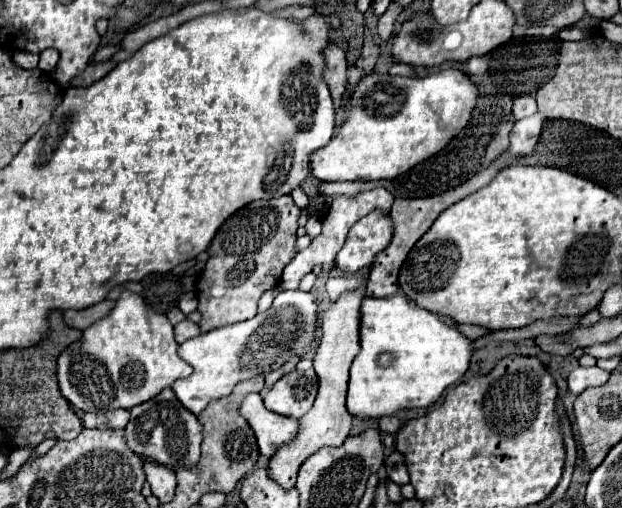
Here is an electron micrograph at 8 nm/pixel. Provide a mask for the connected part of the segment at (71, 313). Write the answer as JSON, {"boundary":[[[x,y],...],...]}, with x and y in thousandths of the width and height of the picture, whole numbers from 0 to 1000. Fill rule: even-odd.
{"boundary":[[[162,593],[162,596],[156,596],[156,600],[146,600],[146,604],[140,604],[140,608],[127,608],[127,612],[121,612],[121,608],[108,608],[108,612],[101,612],[101,628],[105,628],[105,636],[111,640],[111,644],[121,644],[121,648],[140,648],[150,632],[156,632],[156,628],[162,628],[166,620],[172,620],[175,612],[178,612],[178,600],[182,593]]]}

